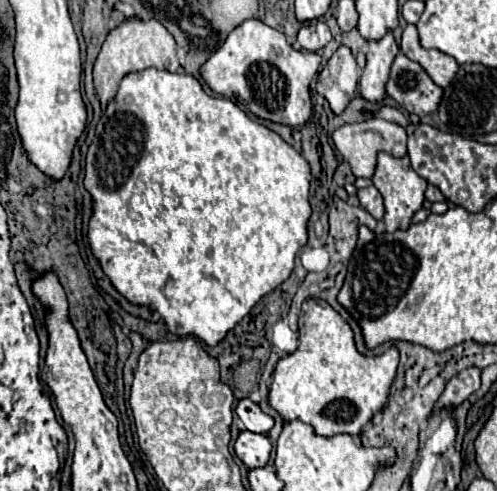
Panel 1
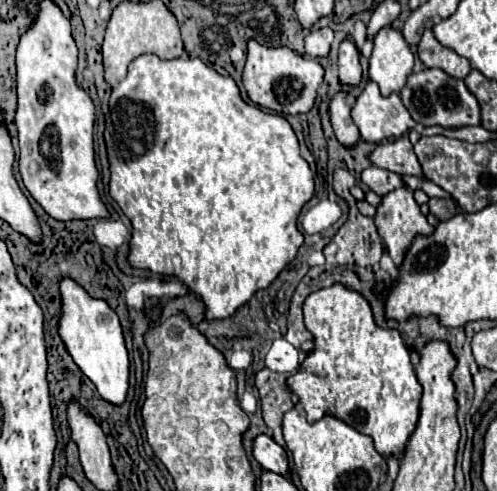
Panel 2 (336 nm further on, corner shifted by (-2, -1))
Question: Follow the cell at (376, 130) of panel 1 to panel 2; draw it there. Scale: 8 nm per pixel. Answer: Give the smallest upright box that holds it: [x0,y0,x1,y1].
[371,136,423,178]

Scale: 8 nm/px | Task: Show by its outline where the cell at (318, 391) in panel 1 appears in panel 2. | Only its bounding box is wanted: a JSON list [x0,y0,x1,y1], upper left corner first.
[287,284,423,456]

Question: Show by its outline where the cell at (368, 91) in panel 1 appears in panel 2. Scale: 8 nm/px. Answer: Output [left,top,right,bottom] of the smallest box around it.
[351,82,415,144]

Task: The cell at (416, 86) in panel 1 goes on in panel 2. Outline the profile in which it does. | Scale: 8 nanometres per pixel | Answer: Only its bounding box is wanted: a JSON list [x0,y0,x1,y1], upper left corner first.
[401,70,481,130]

